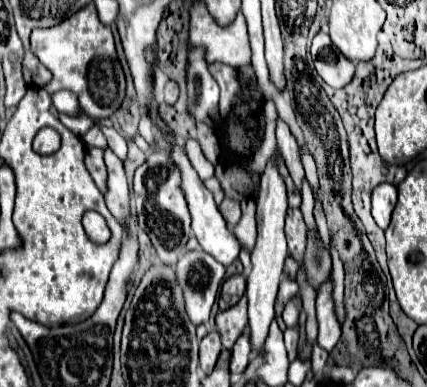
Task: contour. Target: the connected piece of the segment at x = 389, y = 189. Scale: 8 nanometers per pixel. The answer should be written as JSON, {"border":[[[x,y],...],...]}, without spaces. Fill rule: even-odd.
{"border":[[[381,183],[373,189],[373,219],[381,229],[387,229],[389,221],[391,221],[391,213],[393,207],[397,203],[397,187],[391,183]]]}

